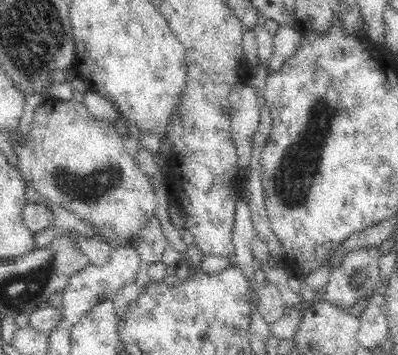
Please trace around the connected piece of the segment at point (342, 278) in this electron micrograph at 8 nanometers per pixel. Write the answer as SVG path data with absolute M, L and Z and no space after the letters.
M361 248L346 253L339 266L329 272L329 282L322 289L323 301L339 307L349 307L362 299L369 299L376 285L380 283L379 261L381 254L379 248Z

